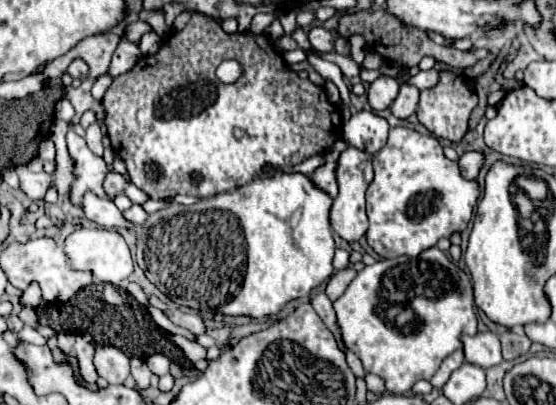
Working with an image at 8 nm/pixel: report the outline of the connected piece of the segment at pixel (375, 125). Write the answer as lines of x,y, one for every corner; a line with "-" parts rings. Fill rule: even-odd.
371,111
353,113
353,117
343,127
343,139
347,139
349,145
371,155
385,147
387,133
389,133
387,121

